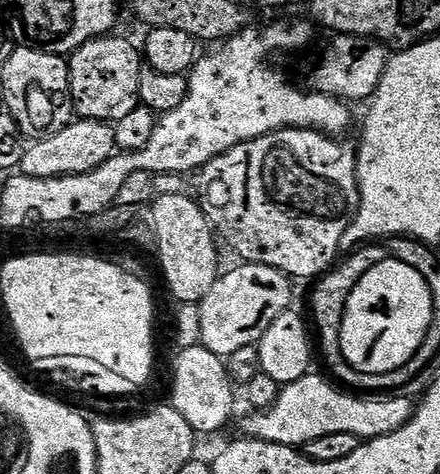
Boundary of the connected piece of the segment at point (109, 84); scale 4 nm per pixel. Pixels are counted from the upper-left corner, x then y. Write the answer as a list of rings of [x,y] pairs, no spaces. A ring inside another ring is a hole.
[[[107,35],[84,43],[69,54],[70,94],[74,100],[75,114],[84,121],[117,123],[140,105],[138,88],[144,68],[144,57],[130,41]]]

